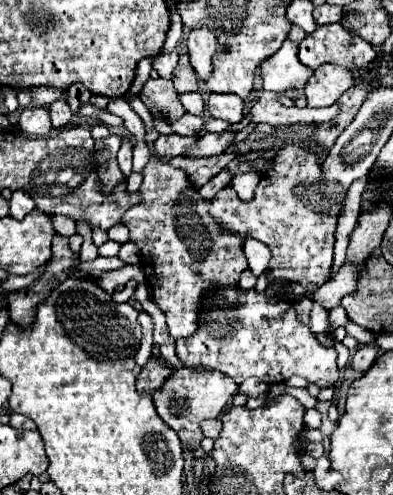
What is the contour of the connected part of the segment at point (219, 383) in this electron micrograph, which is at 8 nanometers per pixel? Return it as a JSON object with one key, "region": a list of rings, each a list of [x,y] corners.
{"region":[[[181,368],[169,376],[165,386],[159,390],[159,394],[153,394],[153,402],[155,402],[157,414],[167,426],[171,426],[177,432],[177,436],[181,438],[181,444],[199,448],[199,442],[203,438],[203,432],[199,428],[201,420],[221,416],[221,412],[225,410],[233,394],[237,394],[237,384],[229,376],[221,372],[203,372],[203,370],[197,372],[197,370]]]}

